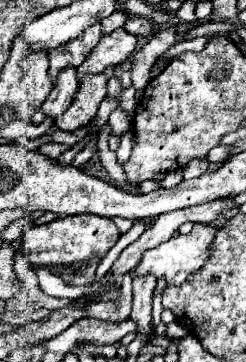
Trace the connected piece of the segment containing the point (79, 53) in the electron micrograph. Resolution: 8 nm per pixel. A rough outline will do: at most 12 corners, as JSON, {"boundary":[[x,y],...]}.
{"boundary":[[100,24],[48,52],[52,80],[80,66],[102,36]]}

